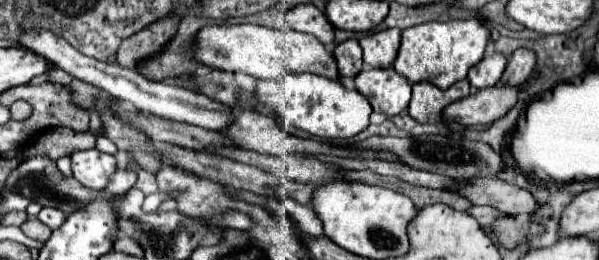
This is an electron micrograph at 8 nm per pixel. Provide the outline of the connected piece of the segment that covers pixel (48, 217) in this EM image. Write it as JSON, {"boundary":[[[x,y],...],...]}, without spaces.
{"boundary":[[[43,207],[37,217],[39,217],[39,221],[45,223],[49,229],[57,229],[57,227],[61,227],[61,223],[65,221],[65,213],[63,213],[63,211],[57,211],[57,209],[53,209],[53,207]]]}

